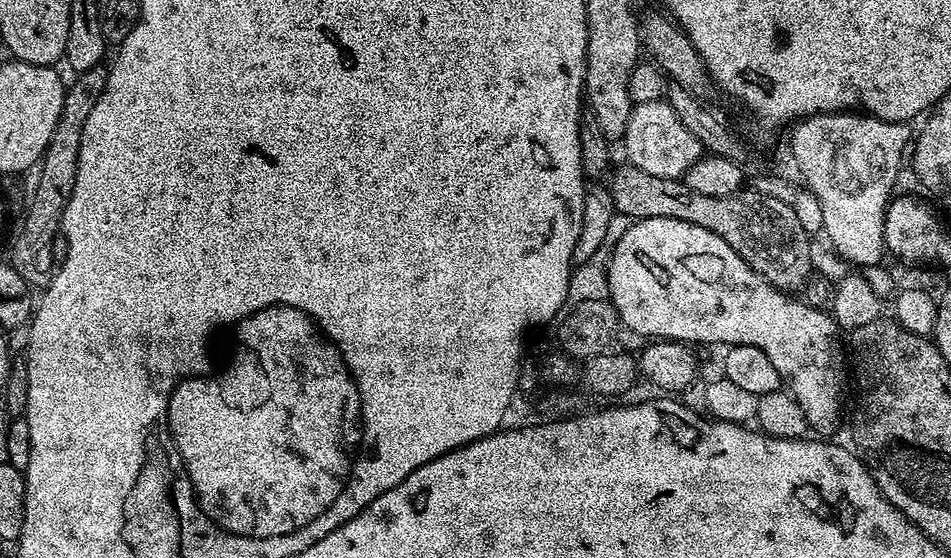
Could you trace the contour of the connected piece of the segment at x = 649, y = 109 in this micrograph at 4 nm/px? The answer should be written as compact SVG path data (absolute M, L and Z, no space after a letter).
M664 98L642 102L633 107L622 145L631 167L646 170L646 174L658 174L658 178L683 178L690 166L694 166L702 155L698 138L694 138L694 134L682 126L678 114L674 114L672 105Z

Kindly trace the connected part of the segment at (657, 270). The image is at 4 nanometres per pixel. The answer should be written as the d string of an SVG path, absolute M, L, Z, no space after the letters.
M646 218L635 221L630 226L630 230L626 230L626 234L622 234L618 246L614 246L614 254L610 258L610 266L608 267L608 299L616 307L616 312L620 315L621 325L625 329L629 328L630 331L637 332L640 336L648 336L644 338L675 340L687 342L692 346L697 346L696 344L758 346L758 350L762 350L766 354L766 358L770 358L770 362L774 362L774 370L778 370L780 379L786 385L787 391L792 393L798 406L802 406L802 414L806 414L806 422L813 433L828 438L831 437L828 435L839 426L840 403L844 400L844 383L847 382L848 378L844 375L846 344L845 341L844 344L840 341L842 332L836 321L832 319L831 315L824 314L820 320L820 336L812 336L813 309L809 308L803 299L793 298L791 295L781 292L779 288L775 288L774 285L766 283L753 268L749 268L746 261L725 240L718 238L718 234L710 234L710 230L702 230L702 226L694 226L690 222L682 222L678 218Z

